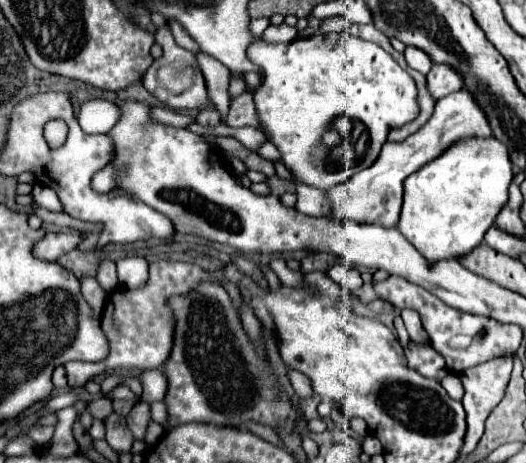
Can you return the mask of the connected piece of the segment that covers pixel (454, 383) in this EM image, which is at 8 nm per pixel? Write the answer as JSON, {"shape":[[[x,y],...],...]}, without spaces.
{"shape":[[[448,372],[448,376],[446,376],[440,384],[444,386],[444,390],[446,390],[454,400],[462,400],[462,396],[464,396],[464,388],[462,388],[462,382],[460,382],[460,378],[458,378],[456,374]]]}

